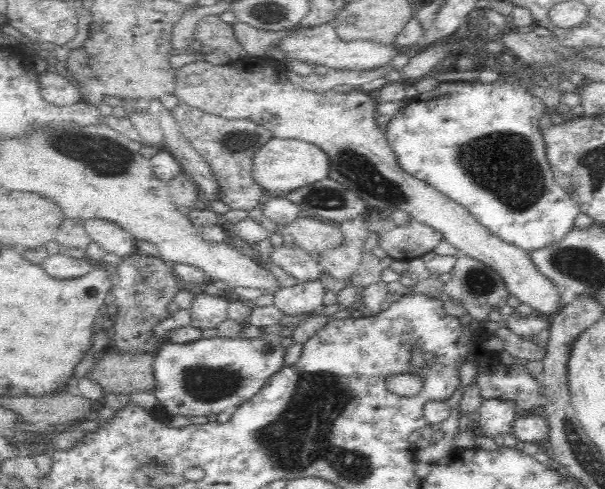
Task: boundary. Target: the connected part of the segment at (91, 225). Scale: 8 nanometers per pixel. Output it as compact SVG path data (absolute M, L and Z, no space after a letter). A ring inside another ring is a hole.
M103 219L86 220L84 230L91 242L97 243L105 253L127 257L137 250L137 241L121 226Z

